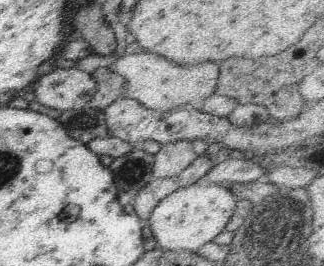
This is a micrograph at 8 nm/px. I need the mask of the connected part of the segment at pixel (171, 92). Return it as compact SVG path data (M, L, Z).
M127 52L119 60L109 65L109 68L125 78L125 94L127 98L133 98L143 104L149 110L171 110L178 106L191 105L199 108L207 98L215 95L220 74L219 62L203 62L195 66L181 66L165 60L165 56L141 52Z

